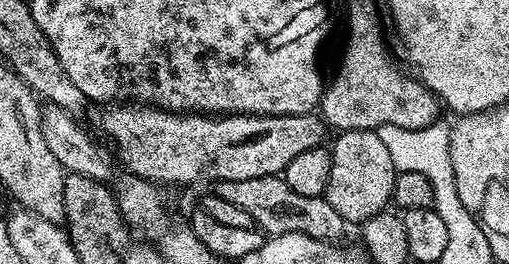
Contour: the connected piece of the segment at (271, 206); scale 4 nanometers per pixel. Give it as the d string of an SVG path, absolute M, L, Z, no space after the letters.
M281 175L267 177L251 177L251 181L223 181L216 184L215 193L223 197L223 201L231 201L238 209L248 213L254 224L266 236L272 237L283 233L303 233L307 237L326 241L341 241L347 230L347 224L324 197L303 197L303 193L295 193L291 185Z

